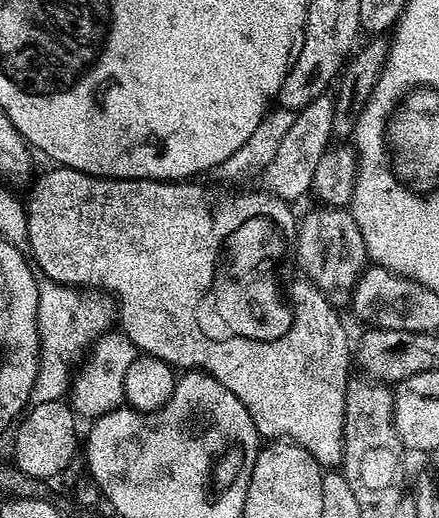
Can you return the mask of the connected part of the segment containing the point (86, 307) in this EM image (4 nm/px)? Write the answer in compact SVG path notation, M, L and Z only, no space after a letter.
M47 278L41 279L36 287L34 321L39 330L40 360L38 376L29 398L33 405L61 401L69 393L72 386L71 366L106 324L105 308L82 298L75 287Z

